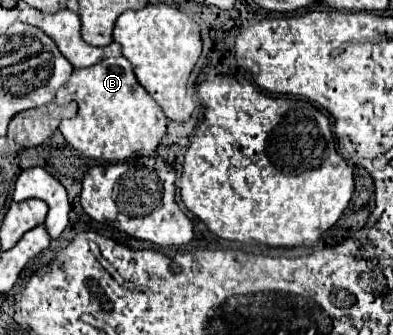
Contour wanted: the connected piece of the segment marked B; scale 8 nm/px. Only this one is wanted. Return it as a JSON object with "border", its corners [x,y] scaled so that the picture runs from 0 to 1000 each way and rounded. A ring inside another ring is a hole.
{"border":[[[270,170],[239,200],[219,206],[188,206],[168,248],[168,272],[183,284],[183,296],[198,307],[198,343],[188,355],[163,355],[153,367],[153,391],[163,415],[209,463],[249,481],[249,487],[316,487],[336,481],[351,463],[392,463],[397,439],[407,433],[412,409],[422,403],[422,343],[402,319],[402,307],[372,278],[372,266],[356,260],[346,242],[331,182],[305,170]]]}

